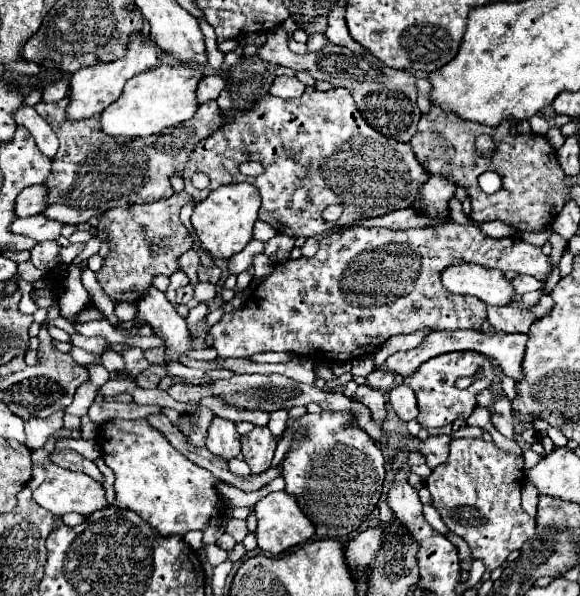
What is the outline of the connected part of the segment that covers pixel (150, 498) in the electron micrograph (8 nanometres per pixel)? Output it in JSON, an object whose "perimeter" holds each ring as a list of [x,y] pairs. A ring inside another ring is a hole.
{"perimeter":[[[112,419],[102,425],[98,443],[102,447],[104,463],[116,475],[114,489],[118,507],[138,513],[154,529],[158,529],[162,537],[184,537],[188,531],[204,531],[212,517],[224,513],[224,503],[216,489],[220,479],[188,461],[160,431],[150,427],[146,419]]]}

